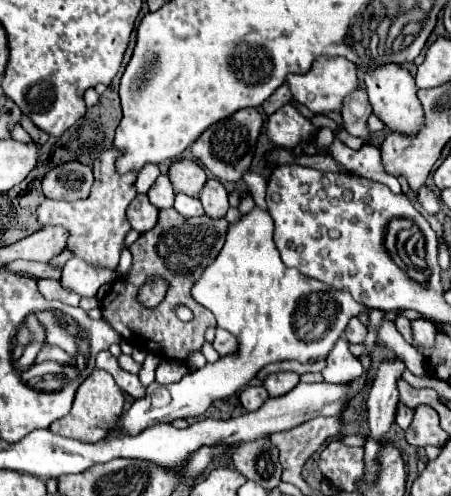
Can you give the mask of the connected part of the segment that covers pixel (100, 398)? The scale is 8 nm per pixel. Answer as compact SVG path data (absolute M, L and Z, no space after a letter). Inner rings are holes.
M94 369L86 377L86 381L78 387L72 411L68 415L64 415L62 419L56 419L48 429L52 433L64 435L64 437L72 437L72 439L78 439L84 443L94 443L94 441L104 439L106 431L110 427L114 427L118 415L122 413L122 407L124 407L124 395L122 395L122 391L118 391L118 385L114 383L114 379L106 371Z

